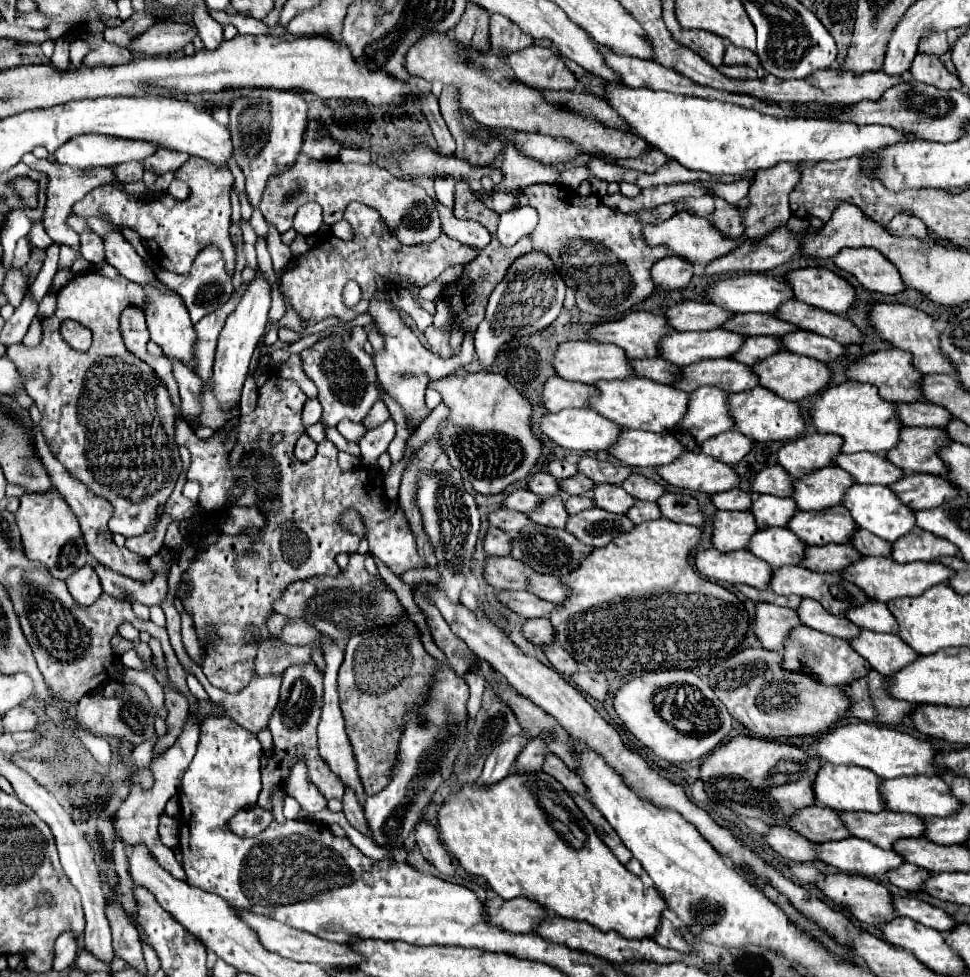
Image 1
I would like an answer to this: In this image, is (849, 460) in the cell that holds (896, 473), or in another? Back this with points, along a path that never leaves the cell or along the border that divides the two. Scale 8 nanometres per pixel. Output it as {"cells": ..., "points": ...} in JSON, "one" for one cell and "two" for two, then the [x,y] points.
{"cells":"one","points":[[895,474],[875,478],[859,472]]}

